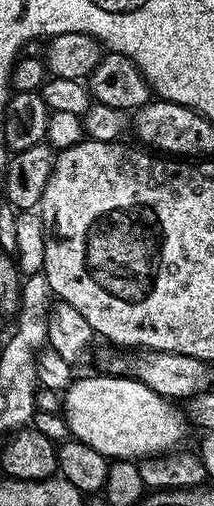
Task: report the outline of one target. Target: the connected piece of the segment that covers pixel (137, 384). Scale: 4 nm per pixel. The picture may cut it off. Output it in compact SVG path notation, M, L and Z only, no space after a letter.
M106 374L107 376L85 376L83 378L78 377L74 379L69 389L64 391L63 398L65 398L65 420L71 433L69 433L74 439L77 439L81 443L91 446L93 450L97 450L103 456L106 456L109 460L140 460L147 457L156 457L162 453L168 453L173 449L176 449L181 443L179 443L187 434L187 428L189 424L186 415L179 411L176 413L174 406L168 399L158 395L153 389L147 387L142 381L137 378L130 378L128 375L114 375Z

